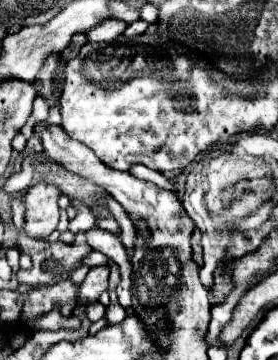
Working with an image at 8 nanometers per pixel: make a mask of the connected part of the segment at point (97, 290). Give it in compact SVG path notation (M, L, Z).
M95 266L87 272L83 284L79 286L79 304L87 306L99 300L99 296L107 290L109 280L109 268L107 266Z

